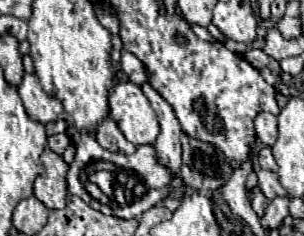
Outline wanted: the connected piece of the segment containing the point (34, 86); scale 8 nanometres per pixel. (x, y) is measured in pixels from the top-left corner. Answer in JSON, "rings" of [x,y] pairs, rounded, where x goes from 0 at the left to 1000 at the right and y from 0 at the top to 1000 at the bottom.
{"rings":[[[112,309],[79,318],[79,343],[66,352],[59,394],[66,394],[66,419],[72,419],[79,462],[99,487],[99,504],[112,504],[138,530],[217,504],[204,436],[184,411],[164,411],[158,394],[145,394],[145,377],[132,369],[132,343]]]}

